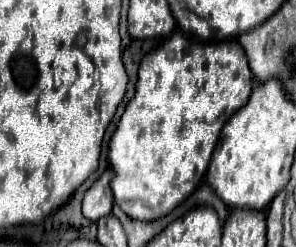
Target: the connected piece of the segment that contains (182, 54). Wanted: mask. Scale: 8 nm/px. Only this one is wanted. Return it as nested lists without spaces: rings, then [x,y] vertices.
[[[172,34],[158,50],[144,56],[138,70],[136,94],[118,122],[108,154],[110,166],[116,172],[112,192],[122,212],[138,220],[156,220],[172,212],[184,198],[188,198],[204,180],[206,166],[224,122],[248,102],[252,84],[254,78],[248,68],[248,58],[236,40],[206,44],[188,40],[182,34]]]

